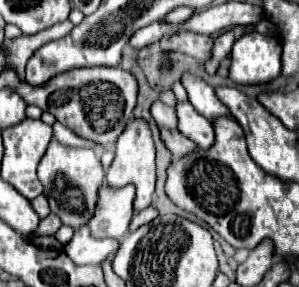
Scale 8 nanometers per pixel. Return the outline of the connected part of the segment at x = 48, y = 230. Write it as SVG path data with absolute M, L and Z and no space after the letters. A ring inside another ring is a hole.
M49 214L45 220L41 220L37 232L33 236L39 236L39 234L55 234L57 230L61 228L61 220L55 216L55 214Z

